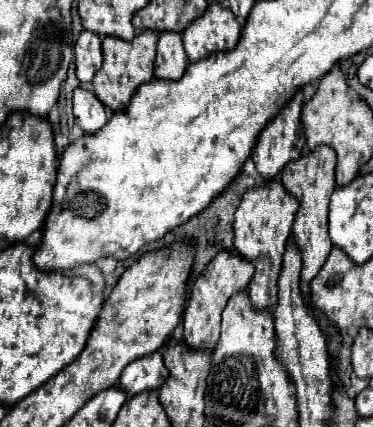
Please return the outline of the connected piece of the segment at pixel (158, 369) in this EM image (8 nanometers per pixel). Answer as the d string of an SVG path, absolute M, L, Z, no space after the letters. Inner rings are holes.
M152 352L148 356L142 356L140 360L134 360L124 368L120 376L120 388L128 396L136 396L146 390L158 390L164 380L168 378L168 370L162 360L162 352Z

